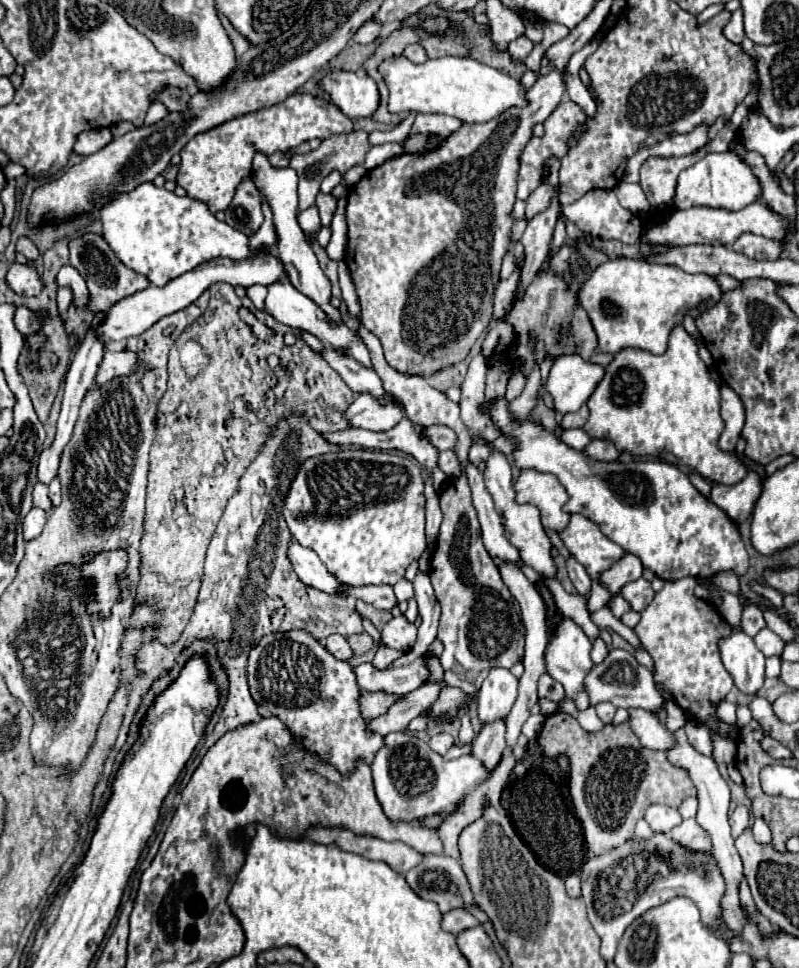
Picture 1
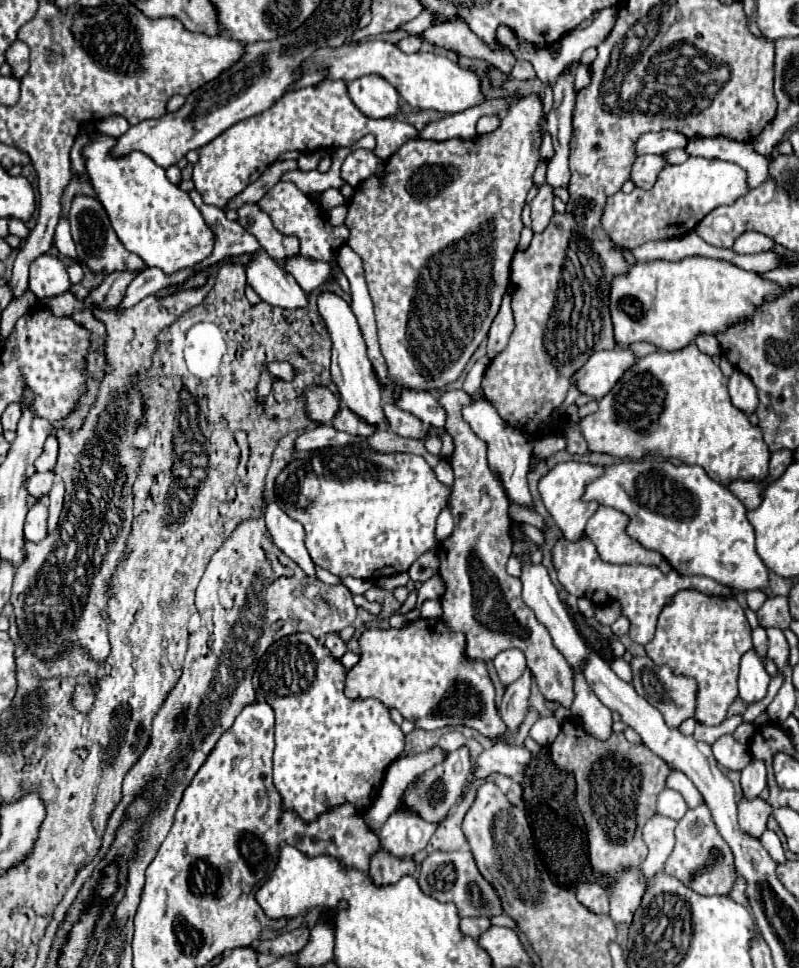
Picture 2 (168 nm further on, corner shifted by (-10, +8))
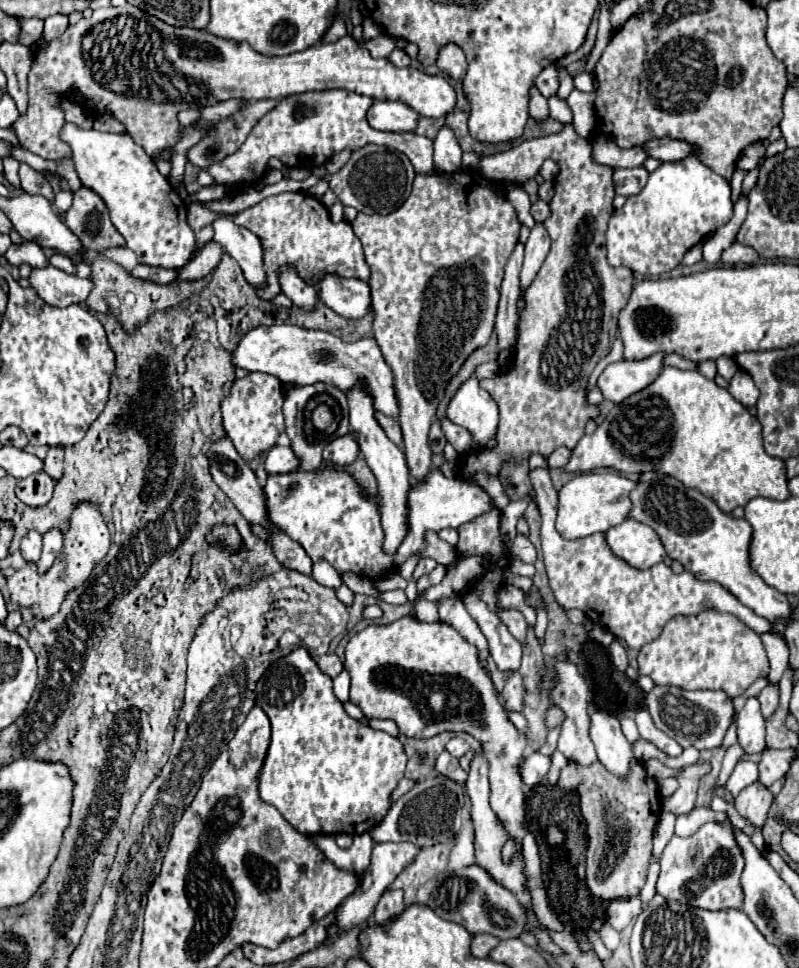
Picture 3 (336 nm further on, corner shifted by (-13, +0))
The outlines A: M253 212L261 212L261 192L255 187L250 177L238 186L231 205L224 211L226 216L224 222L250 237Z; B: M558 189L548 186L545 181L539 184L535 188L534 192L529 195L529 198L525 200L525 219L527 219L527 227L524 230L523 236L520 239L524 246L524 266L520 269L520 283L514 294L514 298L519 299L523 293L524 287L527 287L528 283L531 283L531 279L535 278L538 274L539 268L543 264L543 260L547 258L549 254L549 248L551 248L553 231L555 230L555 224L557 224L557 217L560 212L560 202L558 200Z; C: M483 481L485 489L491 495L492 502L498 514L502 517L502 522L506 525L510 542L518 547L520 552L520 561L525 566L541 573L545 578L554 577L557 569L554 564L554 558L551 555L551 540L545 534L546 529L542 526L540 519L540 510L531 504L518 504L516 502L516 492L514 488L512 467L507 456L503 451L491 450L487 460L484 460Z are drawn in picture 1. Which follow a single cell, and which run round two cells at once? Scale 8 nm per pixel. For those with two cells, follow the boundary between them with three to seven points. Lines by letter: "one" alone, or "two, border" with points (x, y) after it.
A: one
B: two, border (556, 196), (550, 200), (546, 207), (527, 220)
C: one

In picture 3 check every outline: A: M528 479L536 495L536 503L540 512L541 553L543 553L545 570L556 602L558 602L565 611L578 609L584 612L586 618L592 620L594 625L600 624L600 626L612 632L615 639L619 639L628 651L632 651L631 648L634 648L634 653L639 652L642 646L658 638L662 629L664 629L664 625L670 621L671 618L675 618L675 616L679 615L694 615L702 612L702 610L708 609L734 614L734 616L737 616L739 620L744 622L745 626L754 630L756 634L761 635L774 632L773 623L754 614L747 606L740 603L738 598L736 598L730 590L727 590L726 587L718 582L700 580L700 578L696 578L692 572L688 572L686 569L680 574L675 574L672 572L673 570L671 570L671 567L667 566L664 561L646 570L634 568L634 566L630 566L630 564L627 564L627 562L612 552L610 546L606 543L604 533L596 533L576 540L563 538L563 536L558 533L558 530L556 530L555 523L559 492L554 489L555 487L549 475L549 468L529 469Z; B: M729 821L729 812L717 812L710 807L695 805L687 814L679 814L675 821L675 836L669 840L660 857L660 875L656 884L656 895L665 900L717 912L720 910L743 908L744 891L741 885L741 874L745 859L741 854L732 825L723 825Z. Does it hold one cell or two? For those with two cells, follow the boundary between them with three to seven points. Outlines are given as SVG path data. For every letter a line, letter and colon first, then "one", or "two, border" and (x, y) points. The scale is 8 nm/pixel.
A: one
B: two, border (722, 823), (706, 822), (694, 833), (676, 834)

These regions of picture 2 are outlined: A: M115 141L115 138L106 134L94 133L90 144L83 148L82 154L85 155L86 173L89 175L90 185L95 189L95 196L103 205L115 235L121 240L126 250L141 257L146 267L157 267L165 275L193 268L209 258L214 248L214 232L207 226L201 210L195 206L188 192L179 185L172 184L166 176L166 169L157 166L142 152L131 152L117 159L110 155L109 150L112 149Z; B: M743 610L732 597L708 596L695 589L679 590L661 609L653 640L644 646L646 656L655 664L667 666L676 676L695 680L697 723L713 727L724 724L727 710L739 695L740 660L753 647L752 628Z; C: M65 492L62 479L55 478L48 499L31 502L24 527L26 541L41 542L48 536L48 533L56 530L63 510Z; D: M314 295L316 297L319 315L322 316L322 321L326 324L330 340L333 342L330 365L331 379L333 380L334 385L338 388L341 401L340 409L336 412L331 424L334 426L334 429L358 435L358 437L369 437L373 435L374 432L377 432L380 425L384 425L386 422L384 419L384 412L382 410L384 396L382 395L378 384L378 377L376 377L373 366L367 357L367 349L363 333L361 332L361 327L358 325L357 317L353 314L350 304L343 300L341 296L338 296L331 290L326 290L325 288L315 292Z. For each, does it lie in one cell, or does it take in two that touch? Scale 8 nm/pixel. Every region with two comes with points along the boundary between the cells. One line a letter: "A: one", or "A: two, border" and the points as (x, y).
A: one
B: one
C: two, border (47, 500), (48, 514), (46, 526), (48, 532)
D: two, border (341, 404), (346, 405), (369, 424), (376, 424), (378, 426)

